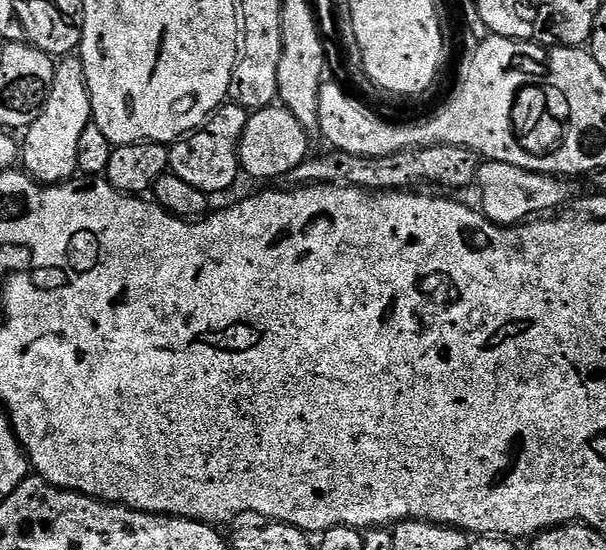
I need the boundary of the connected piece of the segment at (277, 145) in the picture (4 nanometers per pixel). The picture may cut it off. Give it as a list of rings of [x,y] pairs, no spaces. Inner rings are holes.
[[[275,103],[268,109],[255,109],[250,113],[248,127],[244,127],[242,142],[238,148],[238,159],[243,174],[259,177],[266,181],[269,177],[285,178],[286,174],[306,160],[311,152],[310,141],[304,126],[281,104]]]

